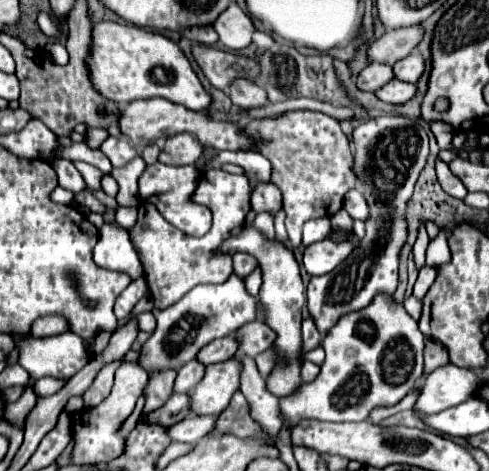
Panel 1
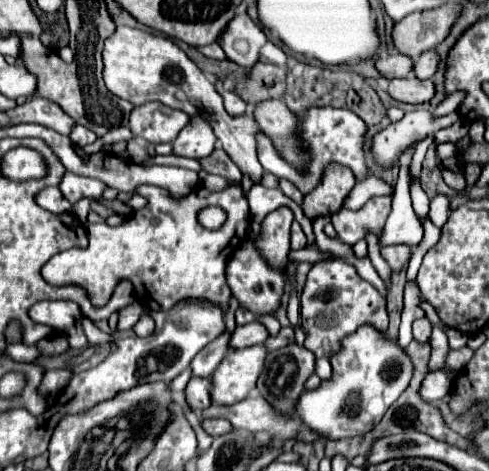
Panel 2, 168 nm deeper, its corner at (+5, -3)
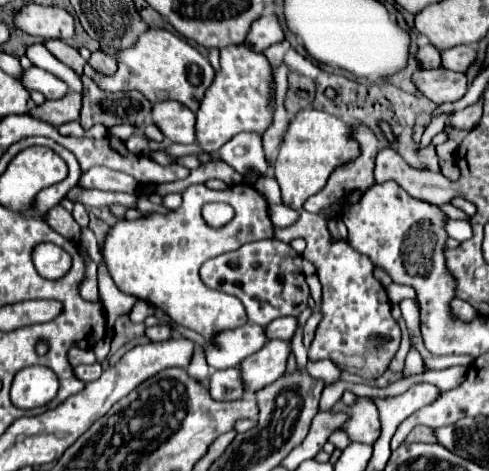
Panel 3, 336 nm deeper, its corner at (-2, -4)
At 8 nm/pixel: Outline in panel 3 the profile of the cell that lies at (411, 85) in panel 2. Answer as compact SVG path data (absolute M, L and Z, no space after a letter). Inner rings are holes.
M444 68L418 70L412 80L414 80L416 88L424 96L428 96L432 102L436 102L436 104L456 102L468 90L468 78L466 78L466 74L444 70Z

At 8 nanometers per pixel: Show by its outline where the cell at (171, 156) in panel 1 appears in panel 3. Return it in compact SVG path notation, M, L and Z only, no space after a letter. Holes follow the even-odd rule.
M226 46L220 50L220 70L206 90L200 110L196 112L196 140L204 152L216 152L240 132L264 134L274 120L272 108L272 66L260 52L246 46Z

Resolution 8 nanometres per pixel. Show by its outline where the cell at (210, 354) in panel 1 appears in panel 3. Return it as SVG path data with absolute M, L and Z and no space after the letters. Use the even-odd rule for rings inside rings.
M284 316L284 318L276 318L274 322L270 322L266 326L266 334L268 338L280 338L280 340L292 340L294 332L298 328L298 318L296 316Z

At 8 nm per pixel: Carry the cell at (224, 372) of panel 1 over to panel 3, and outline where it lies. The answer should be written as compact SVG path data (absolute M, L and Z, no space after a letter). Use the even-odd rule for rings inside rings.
M268 340L268 344L262 350L248 356L240 364L246 392L256 392L256 390L276 382L276 378L280 378L286 370L290 352L292 352L290 342Z

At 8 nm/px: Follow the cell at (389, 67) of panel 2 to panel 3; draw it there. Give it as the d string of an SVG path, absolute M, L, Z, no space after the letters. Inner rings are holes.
M424 44L418 48L418 60L422 68L438 68L442 64L440 50L436 50L432 44Z

